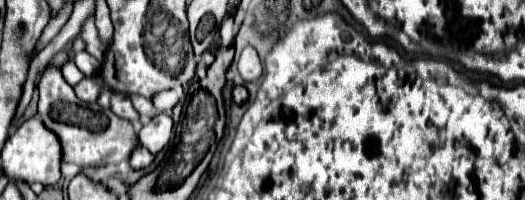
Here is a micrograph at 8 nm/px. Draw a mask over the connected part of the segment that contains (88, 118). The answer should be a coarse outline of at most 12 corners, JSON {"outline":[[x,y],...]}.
{"outline":[[58,67],[44,71],[38,115],[64,163],[116,165],[132,125],[84,105]]}

